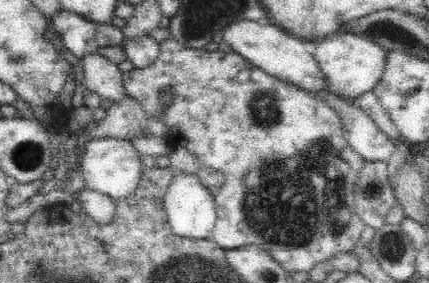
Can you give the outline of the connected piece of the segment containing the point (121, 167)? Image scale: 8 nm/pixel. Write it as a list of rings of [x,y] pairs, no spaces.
[[[105,137],[92,139],[82,149],[84,156],[81,158],[81,175],[86,182],[86,189],[108,195],[114,201],[133,195],[138,183],[141,183],[144,165],[141,161],[142,154],[131,142]]]

